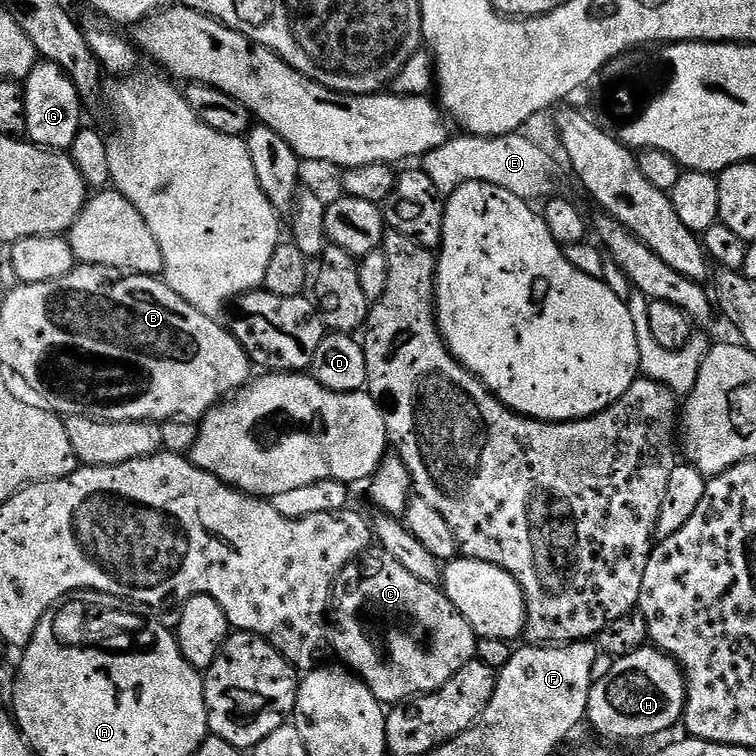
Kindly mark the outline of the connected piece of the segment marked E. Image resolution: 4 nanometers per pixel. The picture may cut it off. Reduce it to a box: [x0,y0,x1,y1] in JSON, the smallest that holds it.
[420,133,559,202]

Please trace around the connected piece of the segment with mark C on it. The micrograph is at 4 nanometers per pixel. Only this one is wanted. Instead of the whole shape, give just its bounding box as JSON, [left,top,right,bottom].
[334,555,478,706]

